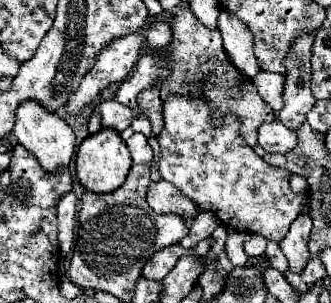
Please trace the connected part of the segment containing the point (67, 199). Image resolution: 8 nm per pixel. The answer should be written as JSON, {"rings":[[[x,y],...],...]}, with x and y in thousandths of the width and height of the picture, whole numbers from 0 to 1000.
{"rings":[[[221,634],[196,640],[178,660],[172,706],[178,706],[178,805],[184,805],[184,838],[196,845],[221,812],[227,739],[233,739],[233,653]]]}

